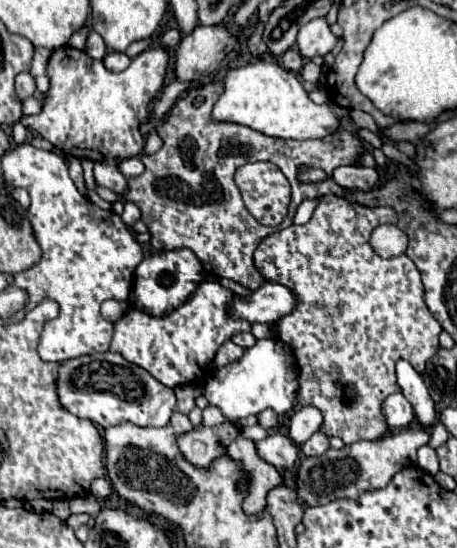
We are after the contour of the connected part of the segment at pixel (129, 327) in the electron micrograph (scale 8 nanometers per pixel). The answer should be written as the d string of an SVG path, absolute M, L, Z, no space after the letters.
M203 281L199 289L173 313L151 317L139 309L129 309L115 323L111 351L121 353L127 361L149 371L159 383L175 389L177 385L199 385L199 369L205 371L217 349L235 333L251 331L249 321L231 317L231 301L235 293L219 281Z

